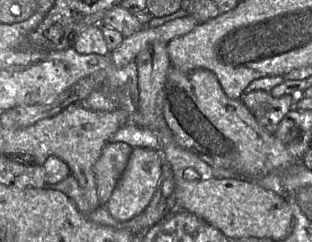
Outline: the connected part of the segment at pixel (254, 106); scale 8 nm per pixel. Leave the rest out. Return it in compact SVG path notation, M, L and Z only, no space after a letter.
M254 90L243 95L241 101L265 130L274 133L284 116L294 107L295 96L285 94L276 98L268 91Z

